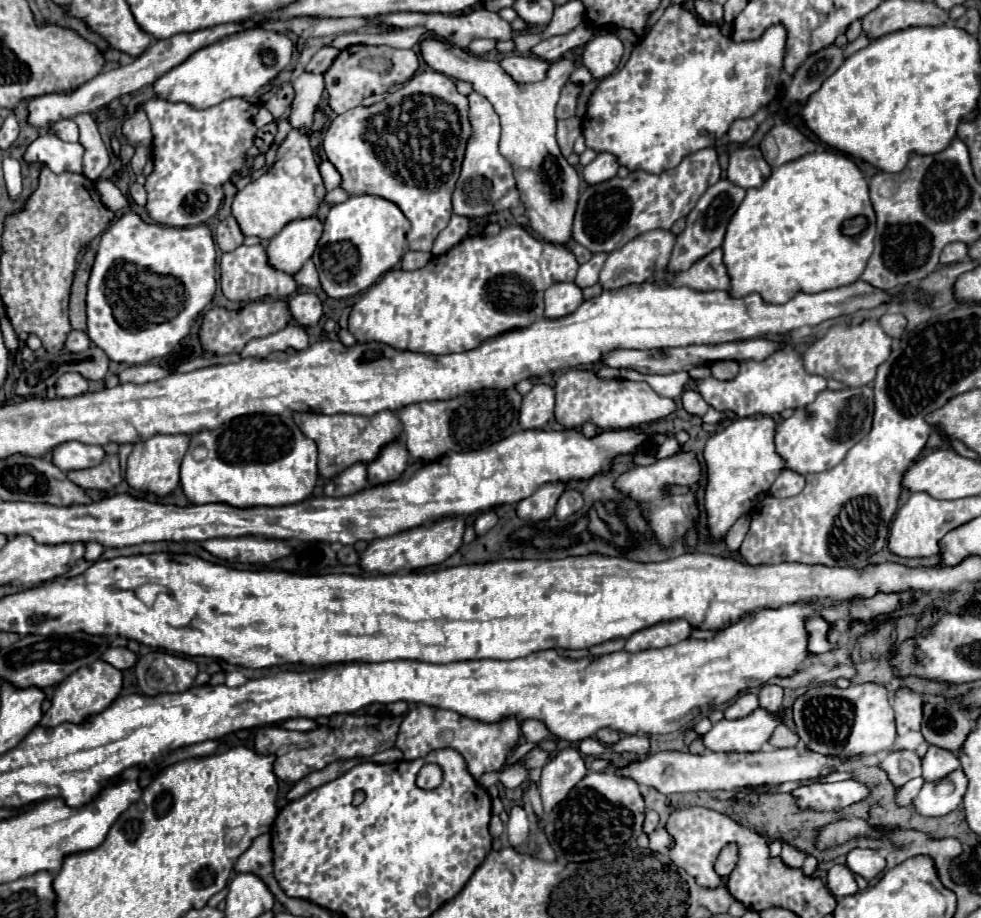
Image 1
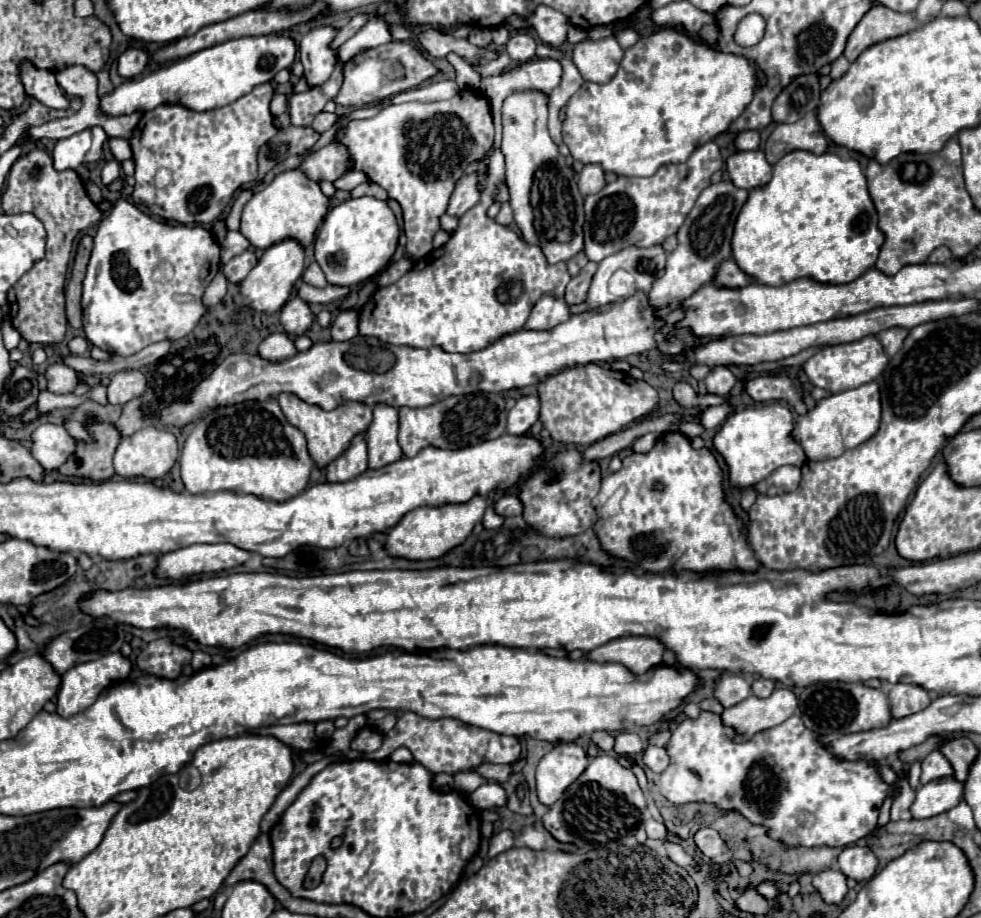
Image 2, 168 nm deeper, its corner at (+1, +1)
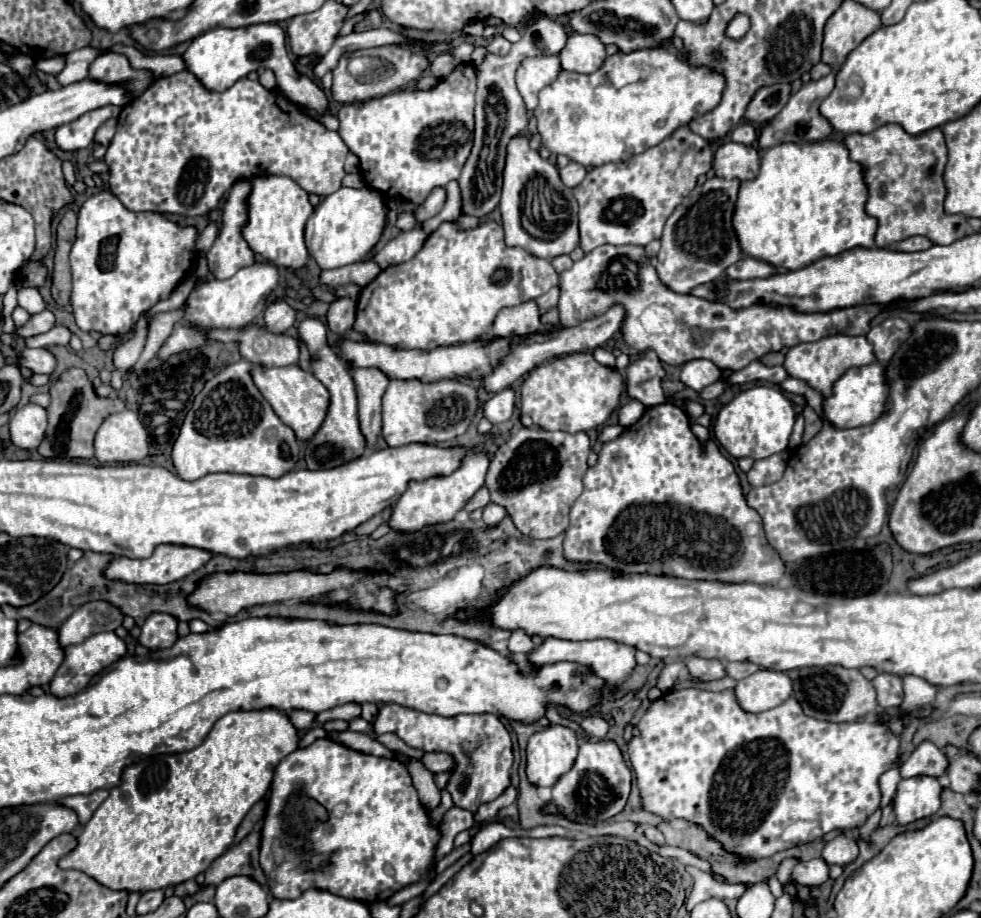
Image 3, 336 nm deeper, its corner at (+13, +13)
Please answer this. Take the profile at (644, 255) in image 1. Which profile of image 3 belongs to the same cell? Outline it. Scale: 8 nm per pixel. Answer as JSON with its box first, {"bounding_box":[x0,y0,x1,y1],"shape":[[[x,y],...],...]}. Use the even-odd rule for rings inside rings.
{"bounding_box":[560,244,884,370],"shape":[[[604,244],[588,252],[582,260],[574,262],[570,270],[560,274],[560,324],[578,326],[584,320],[604,314],[614,304],[624,304],[628,316],[622,326],[624,342],[636,350],[656,350],[658,358],[672,366],[696,358],[708,358],[718,368],[742,370],[750,362],[762,358],[768,352],[778,352],[784,346],[796,346],[802,342],[820,340],[826,334],[866,334],[870,320],[884,310],[882,304],[852,306],[832,312],[804,314],[786,306],[752,306],[744,310],[732,310],[722,302],[712,302],[688,294],[674,294],[666,290],[656,278],[652,264],[646,264],[648,256],[644,246],[612,246]]]}

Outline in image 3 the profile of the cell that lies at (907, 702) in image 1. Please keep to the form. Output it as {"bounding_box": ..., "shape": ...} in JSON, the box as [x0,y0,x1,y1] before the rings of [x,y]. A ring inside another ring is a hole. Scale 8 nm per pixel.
{"bounding_box":[872,674,904,708],"shape":[[[878,674],[872,680],[876,694],[878,694],[878,704],[886,708],[896,708],[904,700],[904,690],[902,690],[902,678],[894,674]]]}

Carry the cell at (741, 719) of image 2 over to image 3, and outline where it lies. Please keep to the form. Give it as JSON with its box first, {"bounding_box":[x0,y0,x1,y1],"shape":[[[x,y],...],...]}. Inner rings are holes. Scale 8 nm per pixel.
{"bounding_box":[734,670,792,712],"shape":[[[758,670],[752,676],[740,680],[734,688],[736,700],[746,712],[766,712],[776,708],[792,694],[792,682],[784,672]]]}

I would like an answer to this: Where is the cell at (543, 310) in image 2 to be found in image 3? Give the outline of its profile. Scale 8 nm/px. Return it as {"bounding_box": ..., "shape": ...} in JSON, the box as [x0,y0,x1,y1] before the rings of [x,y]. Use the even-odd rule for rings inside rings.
{"bounding_box":[494,300,540,336],"shape":[[[534,300],[522,302],[512,308],[502,308],[494,320],[496,336],[520,336],[540,330],[540,312]]]}

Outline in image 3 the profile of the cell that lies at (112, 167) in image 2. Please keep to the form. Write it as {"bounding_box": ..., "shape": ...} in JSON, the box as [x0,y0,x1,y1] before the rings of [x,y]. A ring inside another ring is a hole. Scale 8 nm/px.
{"bounding_box":[70,174,198,334],"shape":[[[95,174],[93,180],[96,186],[100,188],[98,194],[90,196],[82,208],[78,210],[78,234],[76,234],[76,242],[72,246],[72,252],[70,252],[70,266],[72,266],[72,312],[74,312],[74,318],[76,318],[76,324],[80,330],[84,332],[100,332],[100,334],[128,334],[136,322],[140,320],[140,316],[144,312],[148,312],[154,304],[158,304],[160,300],[166,300],[172,296],[172,292],[176,290],[176,286],[194,272],[196,268],[196,260],[198,260],[198,252],[196,252],[196,240],[198,240],[198,232],[194,226],[180,226],[168,218],[164,218],[162,214],[158,212],[132,212],[128,208],[124,208],[124,204],[108,190],[102,188],[102,180],[99,175]]]}

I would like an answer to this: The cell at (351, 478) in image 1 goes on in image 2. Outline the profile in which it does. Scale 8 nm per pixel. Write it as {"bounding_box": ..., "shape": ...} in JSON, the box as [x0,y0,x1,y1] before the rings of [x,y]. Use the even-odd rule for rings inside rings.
{"bounding_box":[326,432,368,482],"shape":[[[358,432],[350,440],[348,448],[326,466],[326,478],[330,482],[334,482],[334,480],[350,480],[350,476],[358,476],[358,472],[364,472],[366,468],[368,468],[366,434]]]}

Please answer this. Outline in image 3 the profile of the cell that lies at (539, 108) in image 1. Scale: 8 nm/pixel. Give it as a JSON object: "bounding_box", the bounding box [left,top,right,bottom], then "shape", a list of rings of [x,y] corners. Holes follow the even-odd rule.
{"bounding_box":[498,134,578,258],"shape":[[[518,134],[506,148],[502,198],[498,204],[508,246],[520,246],[532,256],[554,258],[570,254],[578,246],[578,202],[560,180],[558,168],[530,148],[530,140]]]}

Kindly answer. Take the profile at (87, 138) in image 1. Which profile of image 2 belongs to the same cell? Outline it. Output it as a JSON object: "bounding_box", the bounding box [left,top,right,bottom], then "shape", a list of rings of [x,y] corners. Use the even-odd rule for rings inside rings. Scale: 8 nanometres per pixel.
{"bounding_box":[18,60,68,110],"shape":[[[22,60],[18,64],[18,70],[20,70],[20,82],[28,96],[36,98],[38,102],[50,108],[64,108],[64,110],[68,108],[68,100],[64,92],[60,90],[54,72],[40,70],[28,60]]]}

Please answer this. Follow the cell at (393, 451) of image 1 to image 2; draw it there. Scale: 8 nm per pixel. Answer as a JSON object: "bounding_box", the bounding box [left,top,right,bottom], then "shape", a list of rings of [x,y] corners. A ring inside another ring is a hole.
{"bounding_box":[366,402,402,468],"shape":[[[386,402],[372,406],[372,422],[366,430],[368,436],[368,466],[382,468],[390,460],[400,460],[402,450],[398,446],[398,410]]]}

